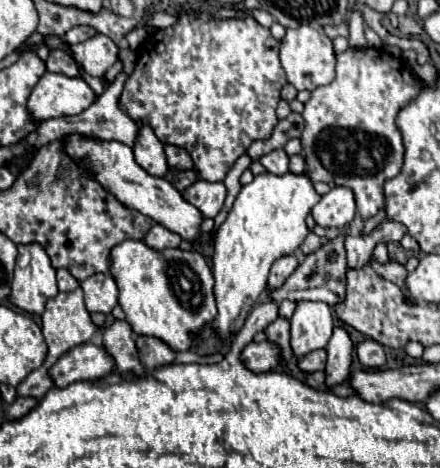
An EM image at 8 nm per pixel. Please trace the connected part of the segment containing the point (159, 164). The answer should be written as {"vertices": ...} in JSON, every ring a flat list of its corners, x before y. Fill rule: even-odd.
{"vertices":[[139,127,137,141,133,145,135,161,151,175,163,177,167,171,167,159,163,153,163,143,155,137,151,127]]}

